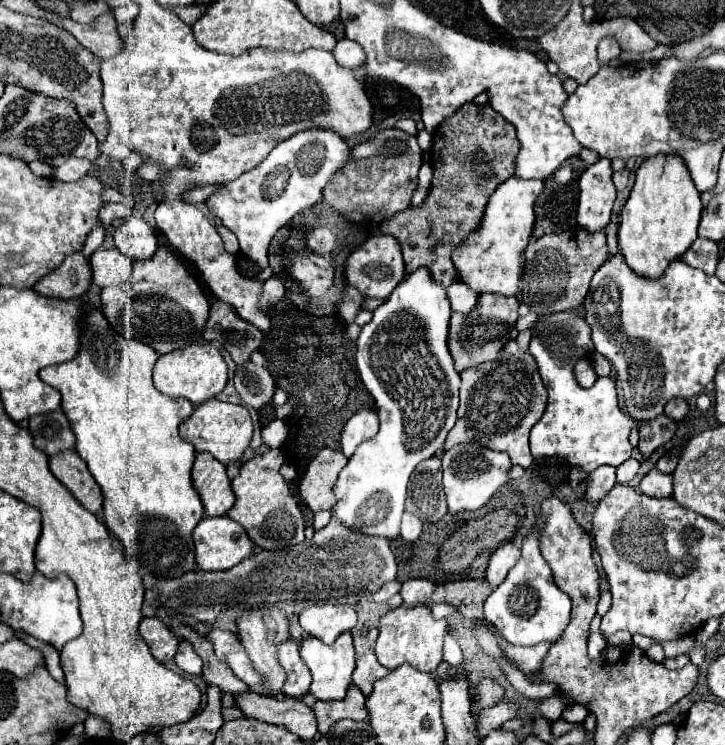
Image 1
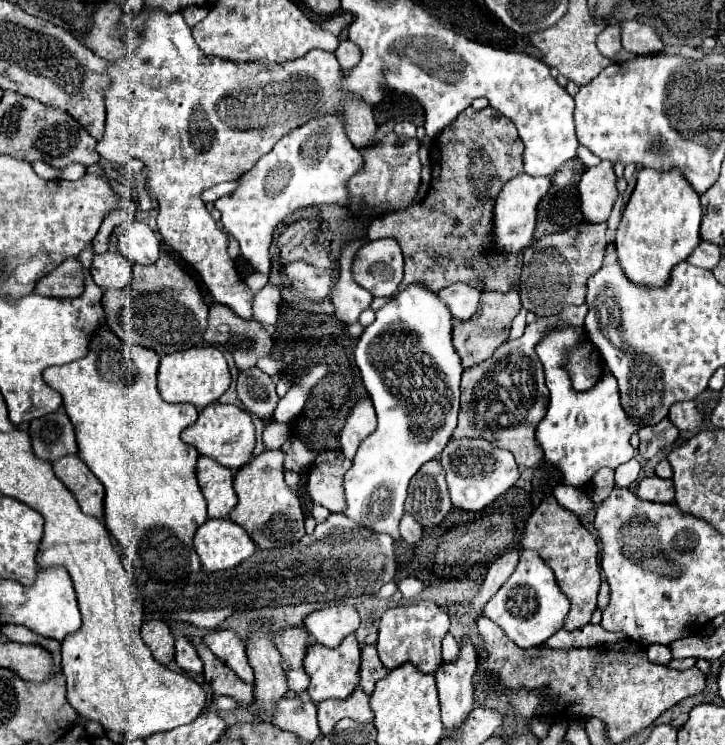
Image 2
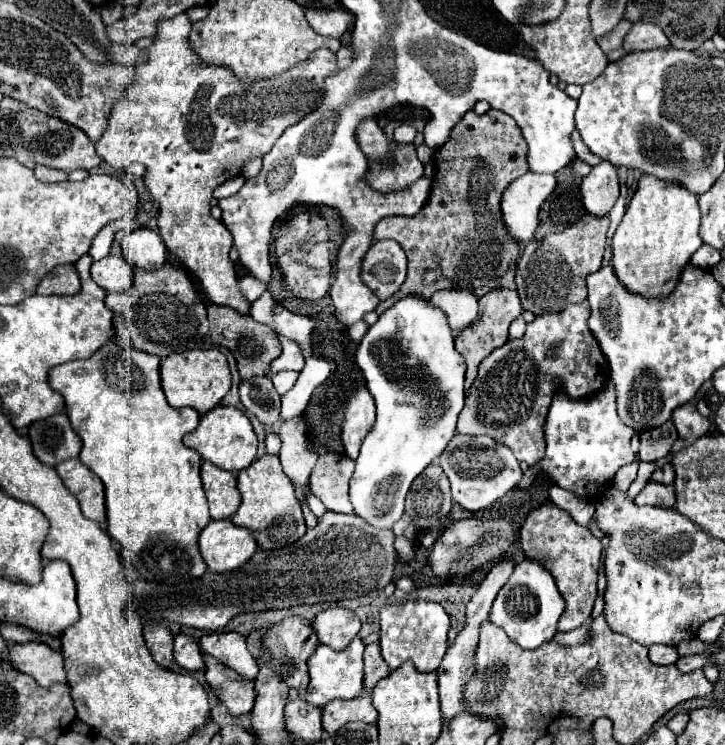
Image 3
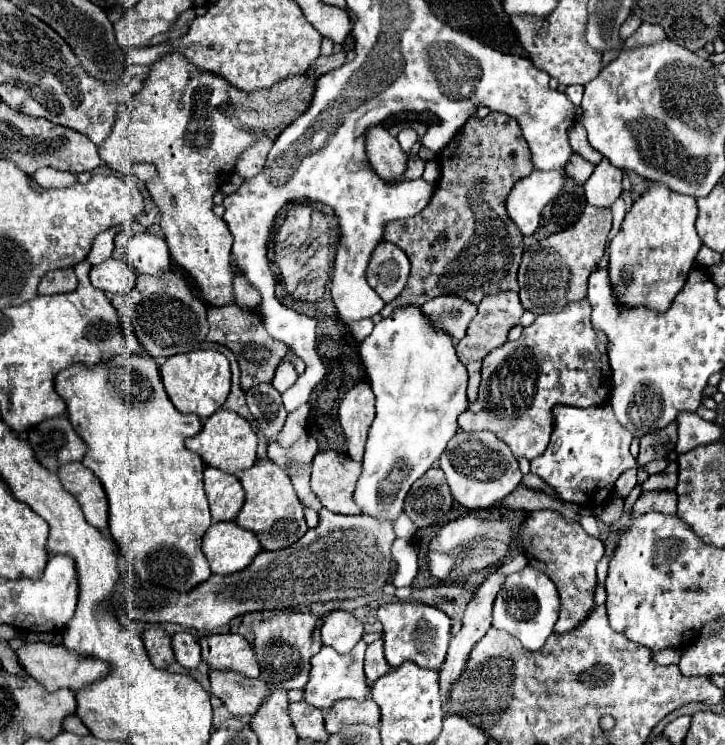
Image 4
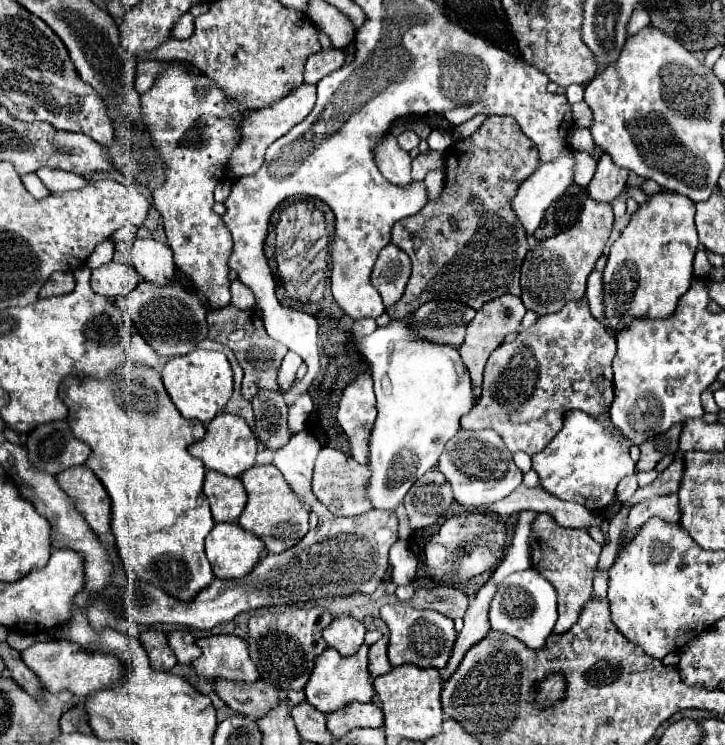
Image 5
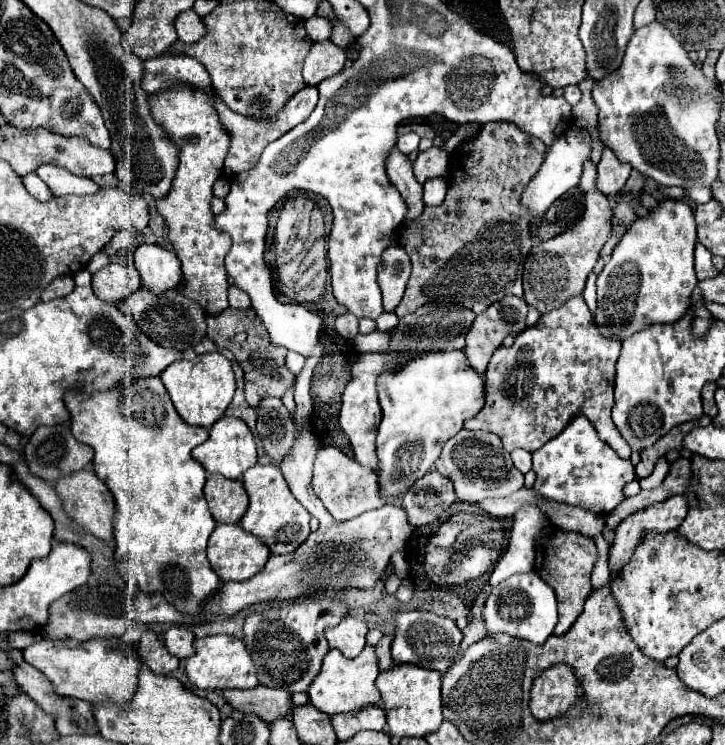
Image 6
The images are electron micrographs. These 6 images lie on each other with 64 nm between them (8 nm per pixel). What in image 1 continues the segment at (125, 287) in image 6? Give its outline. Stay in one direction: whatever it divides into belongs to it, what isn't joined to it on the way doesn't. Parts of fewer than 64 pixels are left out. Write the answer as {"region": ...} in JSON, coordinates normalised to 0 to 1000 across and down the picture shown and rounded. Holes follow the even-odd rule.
{"region":[[[135,333],[124,344],[124,357],[127,357],[130,381],[138,384],[138,387],[171,381],[179,373],[179,365],[182,365],[179,346],[171,344],[168,338],[163,338],[160,333],[157,336]]]}

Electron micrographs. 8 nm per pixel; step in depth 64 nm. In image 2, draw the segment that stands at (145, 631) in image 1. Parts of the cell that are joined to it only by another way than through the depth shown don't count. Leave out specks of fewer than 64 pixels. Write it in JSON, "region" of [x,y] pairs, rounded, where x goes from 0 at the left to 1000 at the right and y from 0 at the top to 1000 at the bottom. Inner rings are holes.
{"region":[[[207,832],[196,838],[196,859],[201,862],[201,867],[207,870],[210,881],[232,894],[240,886],[240,854],[232,843],[229,835],[223,832]]]}

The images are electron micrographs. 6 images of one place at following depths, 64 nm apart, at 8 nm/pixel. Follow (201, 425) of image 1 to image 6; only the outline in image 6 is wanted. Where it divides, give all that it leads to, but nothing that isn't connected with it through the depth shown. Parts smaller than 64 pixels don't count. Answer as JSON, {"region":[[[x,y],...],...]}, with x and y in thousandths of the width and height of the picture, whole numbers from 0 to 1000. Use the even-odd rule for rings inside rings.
{"region":[[[306,558],[306,564],[298,564],[290,574],[290,585],[281,596],[268,601],[265,612],[295,636],[306,636],[312,642],[334,642],[334,636],[353,623],[353,591],[345,580],[345,574],[331,564],[320,558]]]}

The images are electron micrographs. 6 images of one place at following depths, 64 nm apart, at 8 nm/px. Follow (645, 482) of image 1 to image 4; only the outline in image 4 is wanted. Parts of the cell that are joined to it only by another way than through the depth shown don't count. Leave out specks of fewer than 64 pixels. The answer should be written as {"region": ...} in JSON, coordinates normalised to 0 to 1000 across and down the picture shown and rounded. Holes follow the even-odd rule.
{"region":[[[888,660],[877,671],[872,685],[877,690],[897,687],[897,685],[916,687],[916,690],[932,690],[932,663],[930,660]]]}

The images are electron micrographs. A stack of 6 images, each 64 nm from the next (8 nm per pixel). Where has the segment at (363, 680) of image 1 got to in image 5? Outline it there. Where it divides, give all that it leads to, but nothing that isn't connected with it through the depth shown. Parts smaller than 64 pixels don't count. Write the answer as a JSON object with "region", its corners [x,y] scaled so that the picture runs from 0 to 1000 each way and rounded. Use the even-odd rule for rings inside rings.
{"region":[[[527,854],[519,864],[510,867],[510,875],[508,875],[508,902],[513,910],[521,910],[532,902],[541,899],[538,889],[535,889],[535,881],[532,881],[532,864],[535,864],[535,854]]]}

